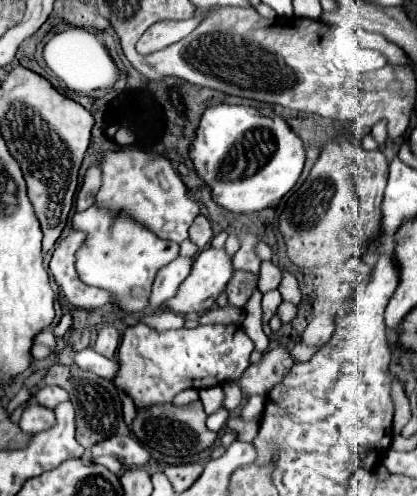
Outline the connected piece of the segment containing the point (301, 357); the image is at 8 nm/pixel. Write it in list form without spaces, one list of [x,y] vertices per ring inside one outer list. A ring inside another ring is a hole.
[[[301,341],[292,349],[291,355],[295,358],[296,363],[306,362],[310,360],[317,351],[317,348],[311,348]]]

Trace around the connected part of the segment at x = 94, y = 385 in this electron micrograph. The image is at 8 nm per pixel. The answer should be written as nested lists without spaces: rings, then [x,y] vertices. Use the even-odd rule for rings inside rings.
[[[55,364],[47,370],[47,374],[43,376],[43,380],[39,384],[31,389],[31,396],[35,395],[39,387],[43,387],[45,384],[57,385],[61,388],[65,388],[71,396],[71,402],[75,406],[75,424],[77,424],[77,442],[83,446],[83,448],[91,448],[95,446],[97,442],[101,440],[107,440],[111,436],[127,436],[131,430],[129,426],[125,424],[123,420],[123,410],[121,410],[121,398],[113,386],[111,380],[105,380],[105,378],[99,378],[91,372],[83,372],[79,368],[73,366],[61,366],[61,364]]]

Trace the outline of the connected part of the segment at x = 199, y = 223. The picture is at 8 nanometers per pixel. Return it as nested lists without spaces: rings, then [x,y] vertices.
[[[197,216],[195,218],[195,224],[189,228],[189,240],[193,244],[199,246],[199,250],[203,250],[213,238],[213,230],[211,230],[211,224],[205,216]]]

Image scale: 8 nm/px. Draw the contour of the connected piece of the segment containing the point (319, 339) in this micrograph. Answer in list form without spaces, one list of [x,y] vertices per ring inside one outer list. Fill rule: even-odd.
[[[323,312],[319,316],[315,316],[309,326],[303,332],[303,342],[307,344],[315,344],[315,346],[323,346],[327,344],[327,340],[331,338],[335,330],[335,322],[333,322],[333,314]]]

